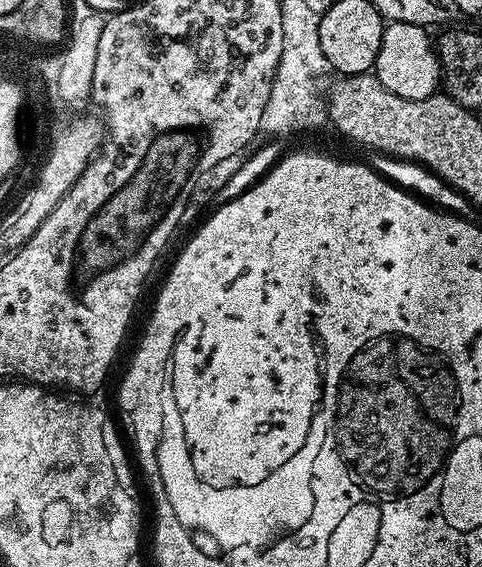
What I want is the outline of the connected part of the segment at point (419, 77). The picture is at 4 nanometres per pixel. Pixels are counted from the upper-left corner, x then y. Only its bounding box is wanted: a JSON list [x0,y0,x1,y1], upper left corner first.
[372,21,442,99]

